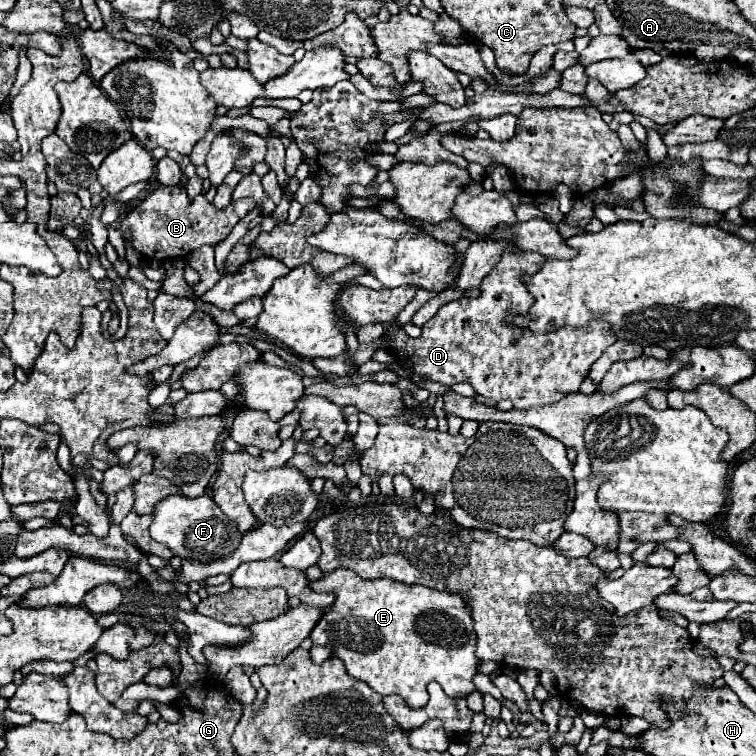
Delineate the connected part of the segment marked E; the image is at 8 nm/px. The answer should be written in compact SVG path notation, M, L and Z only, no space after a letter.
M352 570L328 572L310 582L310 590L334 594L334 602L316 622L314 630L310 632L310 640L314 646L330 646L332 656L344 662L346 672L352 678L366 682L378 694L398 694L412 708L422 708L426 706L426 686L432 680L440 682L450 698L464 698L476 690L472 676L476 674L480 660L474 656L474 622L470 620L470 612L466 612L466 606L458 594L440 592L426 586L406 586L388 578L364 580Z

